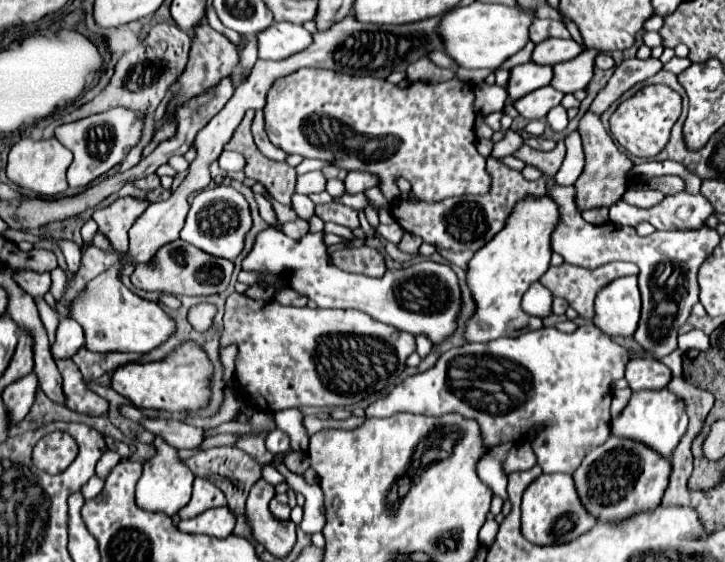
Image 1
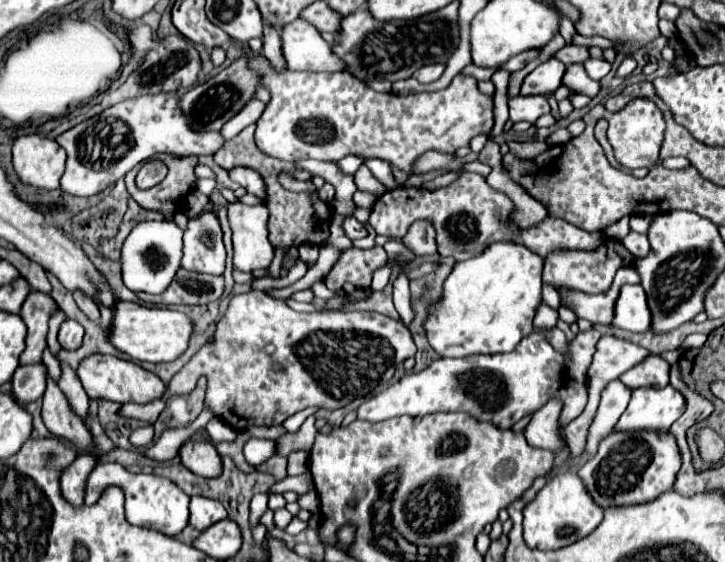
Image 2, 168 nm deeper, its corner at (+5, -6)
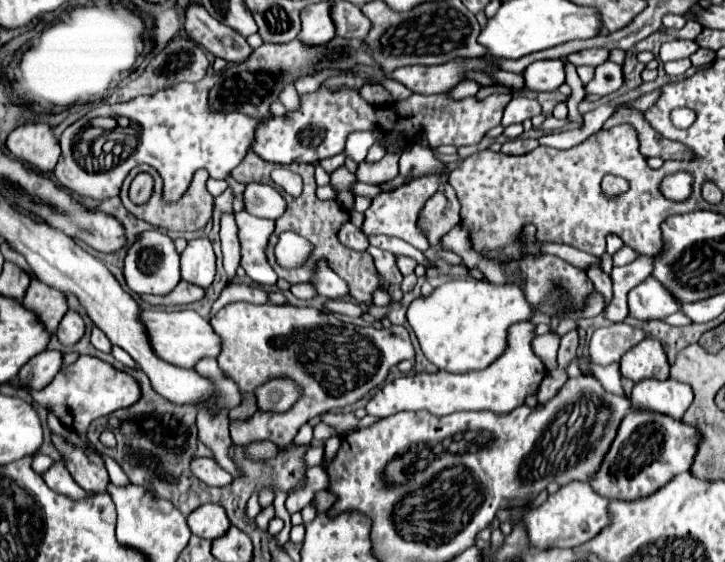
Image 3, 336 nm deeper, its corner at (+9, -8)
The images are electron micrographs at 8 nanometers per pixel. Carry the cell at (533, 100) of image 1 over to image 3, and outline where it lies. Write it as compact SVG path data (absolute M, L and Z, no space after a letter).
M512 96L512 100L508 102L506 110L504 110L504 118L502 118L502 126L510 126L510 124L520 124L524 120L530 120L534 116L542 114L540 104L534 98L526 98L526 96Z

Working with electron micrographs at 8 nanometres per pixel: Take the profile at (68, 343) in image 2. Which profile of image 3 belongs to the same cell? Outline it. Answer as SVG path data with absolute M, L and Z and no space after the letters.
M68 310L58 326L56 336L62 346L74 346L84 336L84 322L82 322L80 314L74 310Z

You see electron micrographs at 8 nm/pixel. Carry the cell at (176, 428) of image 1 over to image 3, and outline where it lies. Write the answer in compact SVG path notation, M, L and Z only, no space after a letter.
M194 458L190 464L190 470L198 480L202 480L208 486L222 488L232 482L232 476L226 470L222 470L212 458Z

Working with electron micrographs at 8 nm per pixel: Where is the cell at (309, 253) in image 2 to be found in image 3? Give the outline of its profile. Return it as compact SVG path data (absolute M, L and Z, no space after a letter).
M318 260L312 272L314 272L312 284L320 296L338 298L338 296L348 294L348 286L332 272L332 268L326 264L326 260Z

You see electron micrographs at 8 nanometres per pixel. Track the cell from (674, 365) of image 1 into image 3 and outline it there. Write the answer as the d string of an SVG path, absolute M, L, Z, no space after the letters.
M612 324L598 328L588 344L588 362L598 366L610 366L620 362L622 356L644 340L644 332L628 324Z

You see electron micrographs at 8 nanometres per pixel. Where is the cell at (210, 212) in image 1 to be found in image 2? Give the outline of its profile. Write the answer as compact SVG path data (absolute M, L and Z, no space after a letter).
M210 212L200 220L190 220L184 232L182 268L218 276L224 272L226 250L222 244L222 230L218 218Z

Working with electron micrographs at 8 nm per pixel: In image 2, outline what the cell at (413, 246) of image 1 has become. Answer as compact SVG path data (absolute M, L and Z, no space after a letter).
M426 220L414 222L408 230L408 234L404 236L404 246L414 256L436 254L436 230L434 230L432 222L426 222Z

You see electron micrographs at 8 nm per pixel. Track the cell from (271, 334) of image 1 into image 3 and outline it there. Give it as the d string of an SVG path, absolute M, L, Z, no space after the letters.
M232 302L226 304L210 324L222 340L218 354L220 370L238 384L240 394L254 394L260 384L278 376L286 376L302 388L302 398L296 400L290 412L256 410L246 420L230 422L230 436L236 446L246 446L252 440L270 440L278 446L290 446L298 428L310 418L332 408L354 404L382 384L394 364L414 360L414 346L406 328L362 328L316 308Z

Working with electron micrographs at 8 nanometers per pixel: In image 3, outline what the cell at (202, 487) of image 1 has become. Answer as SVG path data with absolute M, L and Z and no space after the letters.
M204 504L188 516L188 526L192 534L214 540L230 528L230 520L220 504Z

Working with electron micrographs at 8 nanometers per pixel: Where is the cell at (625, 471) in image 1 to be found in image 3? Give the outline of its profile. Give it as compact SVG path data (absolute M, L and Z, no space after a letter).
M630 410L624 418L622 424L618 426L616 438L612 440L600 468L592 474L590 478L590 486L594 488L594 492L598 492L600 496L606 496L608 500L638 500L638 498L646 498L650 494L654 494L656 490L660 490L662 486L666 486L676 474L686 472L694 460L696 454L696 442L698 442L698 432L680 422L680 420L672 420L668 416L662 414L654 414L654 412L640 412L640 410Z

